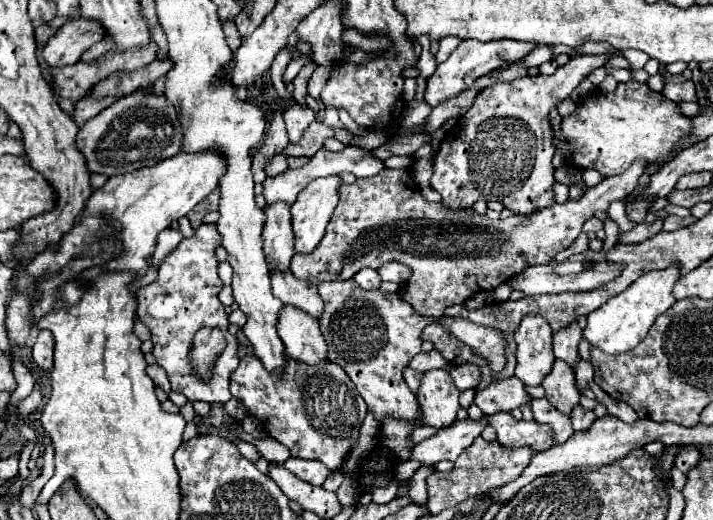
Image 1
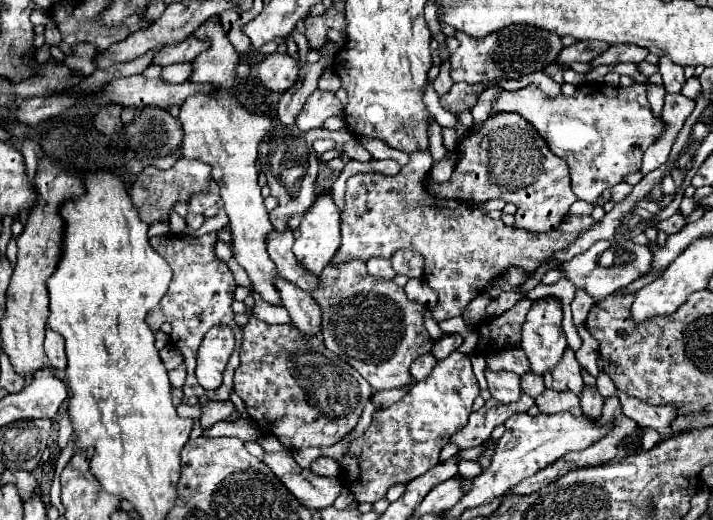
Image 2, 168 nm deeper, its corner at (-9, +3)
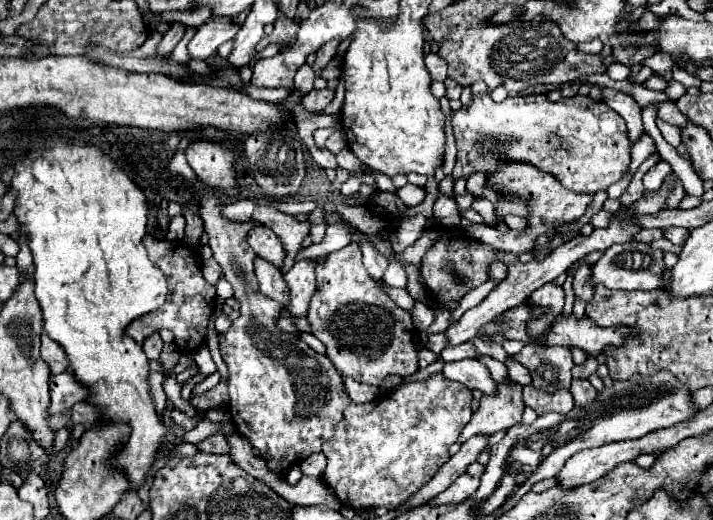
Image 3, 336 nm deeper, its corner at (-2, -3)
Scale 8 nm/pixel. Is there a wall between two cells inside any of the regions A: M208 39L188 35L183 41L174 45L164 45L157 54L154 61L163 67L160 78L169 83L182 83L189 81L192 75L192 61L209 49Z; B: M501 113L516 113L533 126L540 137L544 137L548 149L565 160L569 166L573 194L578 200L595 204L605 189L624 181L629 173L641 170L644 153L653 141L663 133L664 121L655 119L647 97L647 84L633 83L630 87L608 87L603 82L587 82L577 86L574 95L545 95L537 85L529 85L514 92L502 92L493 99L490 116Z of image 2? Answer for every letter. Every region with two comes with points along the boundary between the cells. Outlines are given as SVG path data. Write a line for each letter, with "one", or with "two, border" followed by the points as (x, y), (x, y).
A: two, border (191, 62), (173, 62), (163, 68)
B: one

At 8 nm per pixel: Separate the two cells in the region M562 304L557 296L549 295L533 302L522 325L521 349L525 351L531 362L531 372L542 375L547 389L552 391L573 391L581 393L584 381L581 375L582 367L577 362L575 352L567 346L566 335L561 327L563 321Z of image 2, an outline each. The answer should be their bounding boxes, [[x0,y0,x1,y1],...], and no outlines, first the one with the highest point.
[[521,295,568,375],[542,348,584,395]]

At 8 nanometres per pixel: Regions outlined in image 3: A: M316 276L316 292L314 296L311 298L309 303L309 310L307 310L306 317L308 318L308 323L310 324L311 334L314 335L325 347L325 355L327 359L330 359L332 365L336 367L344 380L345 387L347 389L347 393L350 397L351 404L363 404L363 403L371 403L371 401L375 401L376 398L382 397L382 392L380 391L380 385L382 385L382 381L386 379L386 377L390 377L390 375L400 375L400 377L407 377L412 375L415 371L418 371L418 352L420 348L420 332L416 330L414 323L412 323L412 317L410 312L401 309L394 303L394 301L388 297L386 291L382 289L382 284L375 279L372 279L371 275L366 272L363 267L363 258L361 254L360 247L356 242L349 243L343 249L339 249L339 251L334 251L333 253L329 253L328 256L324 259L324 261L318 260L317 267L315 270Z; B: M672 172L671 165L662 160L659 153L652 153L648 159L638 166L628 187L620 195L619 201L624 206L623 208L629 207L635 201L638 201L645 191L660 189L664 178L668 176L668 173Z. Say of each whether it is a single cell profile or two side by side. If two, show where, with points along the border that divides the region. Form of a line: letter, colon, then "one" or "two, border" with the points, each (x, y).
A: two, border (343, 376), (347, 375), (359, 382), (379, 388)
B: two, border (661, 160), (643, 175), (641, 184), (645, 190)

